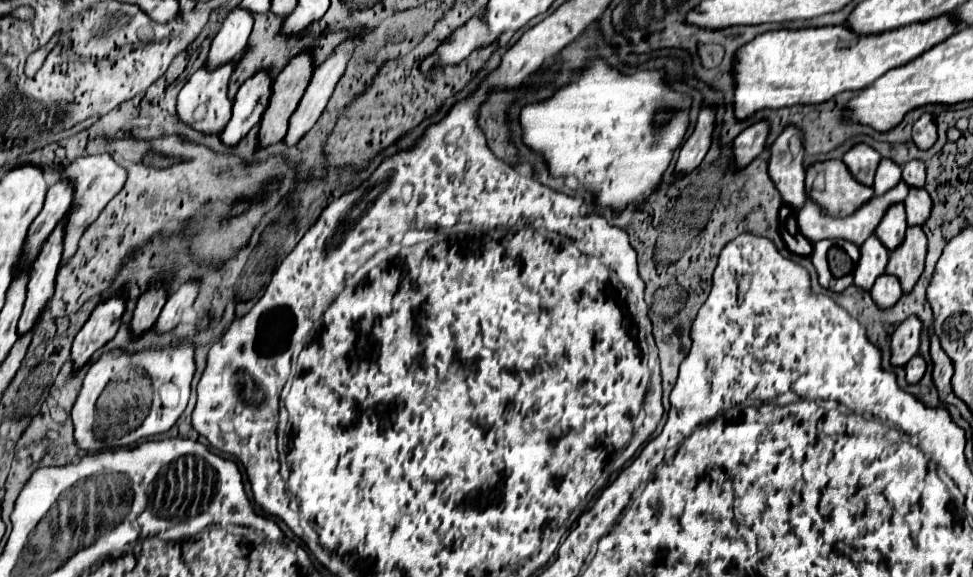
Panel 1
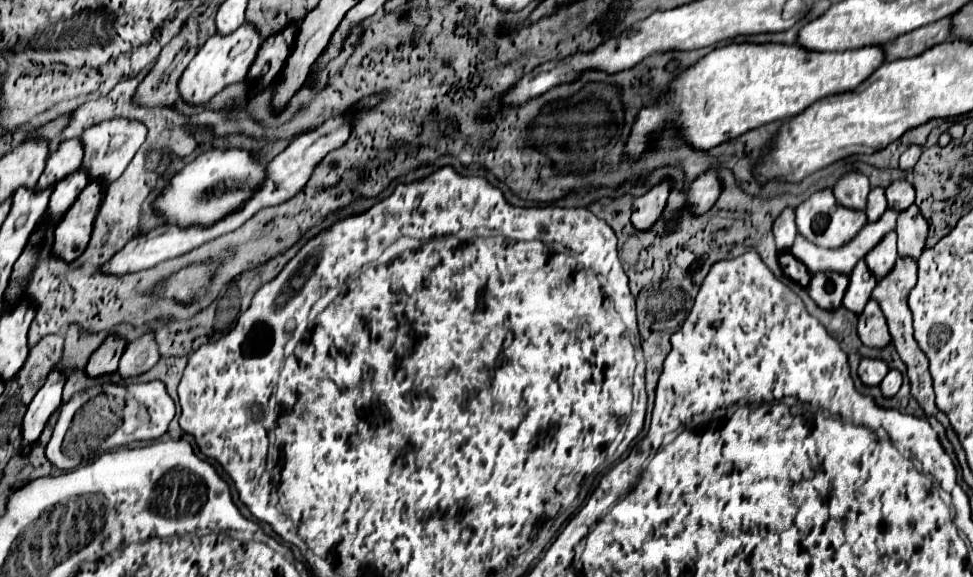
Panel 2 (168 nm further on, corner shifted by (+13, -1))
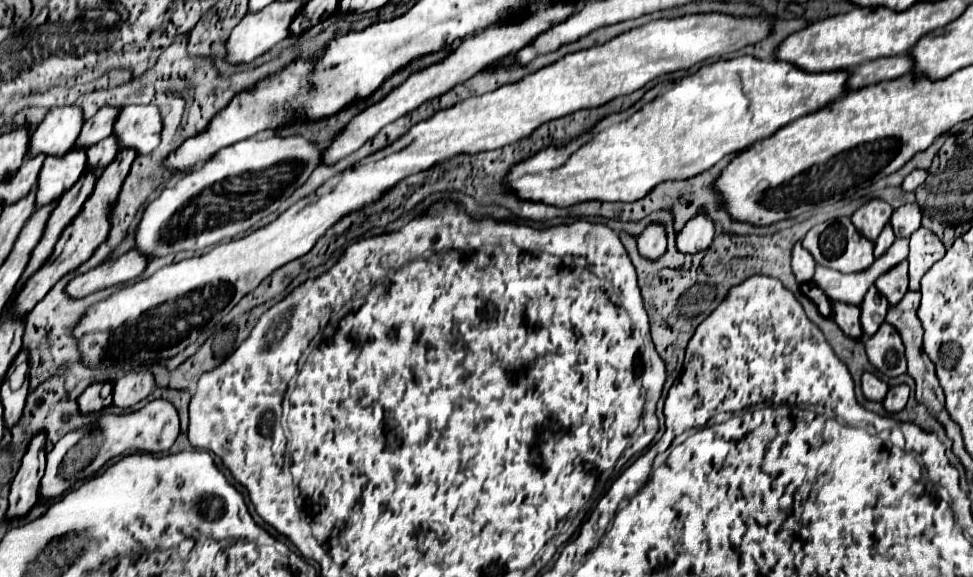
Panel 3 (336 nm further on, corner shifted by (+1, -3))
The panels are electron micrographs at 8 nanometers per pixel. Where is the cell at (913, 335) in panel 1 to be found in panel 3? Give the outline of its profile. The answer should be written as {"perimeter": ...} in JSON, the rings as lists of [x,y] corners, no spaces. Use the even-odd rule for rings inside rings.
{"perimeter":[[[865,373],[863,379],[861,379],[861,387],[863,387],[863,393],[867,399],[873,399],[873,401],[881,401],[887,391],[889,391],[889,385],[885,381],[881,381],[877,375],[873,373]]]}

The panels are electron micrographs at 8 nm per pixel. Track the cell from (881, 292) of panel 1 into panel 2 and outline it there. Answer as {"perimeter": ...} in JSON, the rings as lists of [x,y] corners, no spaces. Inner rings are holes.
{"perimeter":[[[871,299],[865,307],[865,311],[859,317],[859,327],[857,327],[859,339],[865,347],[873,349],[883,349],[891,343],[891,335],[887,331],[887,321],[879,305]]]}

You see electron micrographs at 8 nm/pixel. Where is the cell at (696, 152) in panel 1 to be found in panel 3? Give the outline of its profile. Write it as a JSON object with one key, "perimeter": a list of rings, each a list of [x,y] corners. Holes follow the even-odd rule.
{"perimeter":[[[653,221],[645,227],[645,231],[637,239],[639,243],[639,253],[647,259],[657,259],[665,253],[667,247],[667,235],[665,235],[665,225],[659,221]]]}

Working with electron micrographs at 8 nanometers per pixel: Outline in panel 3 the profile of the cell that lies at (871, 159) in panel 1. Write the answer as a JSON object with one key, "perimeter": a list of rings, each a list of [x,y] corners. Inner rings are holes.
{"perimeter":[[[873,197],[873,199],[867,199],[851,217],[853,225],[865,235],[869,237],[871,241],[877,239],[877,235],[881,233],[885,221],[889,221],[893,213],[893,207],[889,203],[885,203],[883,199],[879,197]]]}

